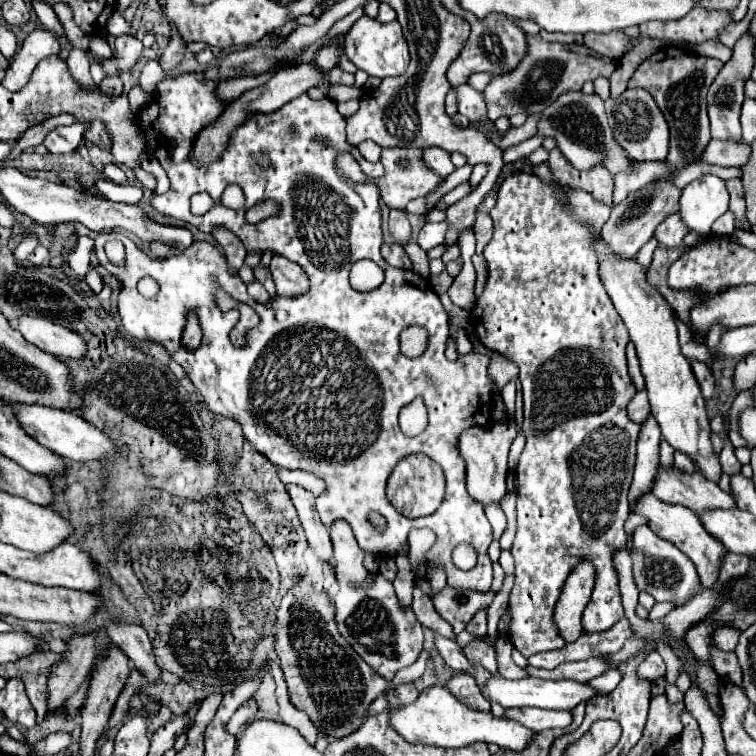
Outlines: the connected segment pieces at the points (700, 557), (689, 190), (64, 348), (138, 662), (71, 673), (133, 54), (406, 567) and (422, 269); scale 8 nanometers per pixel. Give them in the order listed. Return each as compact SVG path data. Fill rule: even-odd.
M652 493L644 495L638 505L634 507L634 513L638 515L644 515L650 519L648 527L660 537L660 539L666 539L670 543L674 543L682 553L686 553L690 557L690 561L696 565L696 571L698 571L698 577L700 577L700 583L710 589L716 581L718 581L718 571L720 571L720 565L722 565L722 557L728 553L728 549L716 539L712 537L702 521L698 519L696 513L690 513L690 509L682 507L682 505L666 505L664 501L658 501L658 497L654 497Z
M702 175L688 183L680 197L682 221L696 233L708 235L712 223L728 211L726 183L716 175Z
M20 317L18 331L28 343L58 359L82 359L88 353L86 341L76 331L40 317Z
M108 623L108 635L112 643L126 653L126 657L134 663L134 669L138 669L148 683L162 679L162 669L156 665L152 643L140 625Z
M94 635L74 637L68 643L62 657L64 657L64 661L52 669L50 681L48 681L50 709L64 705L66 699L86 679L90 665L92 665L92 659L94 659Z
M120 35L116 37L116 49L114 49L114 57L102 61L106 77L110 75L118 75L120 71L128 71L140 57L142 57L142 43L138 39L134 39L130 43L130 39L126 39L128 35Z
M398 559L396 565L398 565L398 575L394 579L394 589L396 589L396 595L398 595L400 607L408 609L408 607L412 607L414 573L412 573L412 567L410 567L410 563L406 559Z
M407 243L404 249L412 261L412 270L426 279L430 274L427 253L417 243Z

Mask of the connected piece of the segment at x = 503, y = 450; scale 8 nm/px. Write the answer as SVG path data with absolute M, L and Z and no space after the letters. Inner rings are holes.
M510 419L506 425L496 423L490 431L474 427L466 433L462 433L460 437L460 449L462 449L462 457L468 465L468 493L482 505L488 503L498 503L502 501L502 497L508 493L506 489L506 475L508 475L508 449L514 441L514 437L518 435L518 427L516 423Z

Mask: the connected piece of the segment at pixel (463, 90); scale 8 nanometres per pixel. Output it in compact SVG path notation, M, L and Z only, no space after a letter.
M460 85L456 87L456 95L458 95L458 111L464 117L468 117L470 125L480 125L482 121L488 119L486 101L480 91L472 89L470 85Z

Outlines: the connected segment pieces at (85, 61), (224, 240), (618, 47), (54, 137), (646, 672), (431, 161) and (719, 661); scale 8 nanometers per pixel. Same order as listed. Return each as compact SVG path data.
M74 47L74 49L70 51L66 63L68 63L68 67L70 67L72 77L74 77L80 85L84 85L84 87L94 85L94 81L92 81L92 77L90 77L90 59L88 59L88 51L86 51L86 49L76 49L76 47Z
M214 229L214 239L222 245L226 257L228 257L228 265L238 271L244 263L244 257L246 257L246 247L242 245L242 241L238 241L238 237L234 237L228 229Z
M610 31L610 33L586 33L584 45L594 49L596 53L608 57L608 59L620 59L622 49L630 43L630 37L624 35L624 31Z
M72 123L68 127L58 127L46 135L44 147L50 153L72 153L80 145L88 129L90 129L90 123Z
M652 652L638 667L637 675L639 679L654 681L666 673L666 665L658 652Z
M438 147L426 149L426 165L430 165L430 169L442 178L446 178L456 169L451 161L450 154Z
M712 645L712 663L714 663L714 671L718 677L726 677L730 679L734 685L742 685L742 671L738 669L738 659L734 653L722 653L720 649L716 649Z

